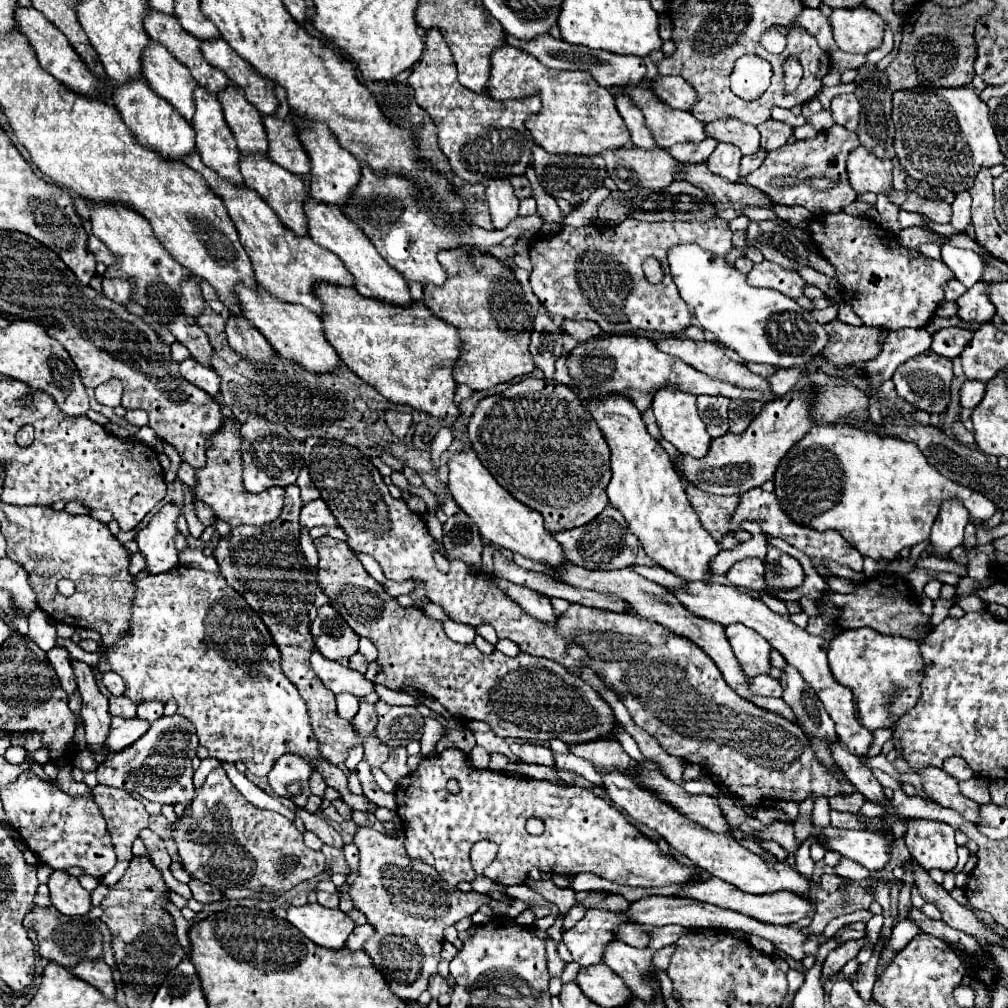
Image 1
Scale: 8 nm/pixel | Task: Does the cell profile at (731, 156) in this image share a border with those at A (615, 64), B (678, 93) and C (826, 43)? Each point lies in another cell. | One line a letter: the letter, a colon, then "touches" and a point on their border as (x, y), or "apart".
A: apart
B: apart
C: apart

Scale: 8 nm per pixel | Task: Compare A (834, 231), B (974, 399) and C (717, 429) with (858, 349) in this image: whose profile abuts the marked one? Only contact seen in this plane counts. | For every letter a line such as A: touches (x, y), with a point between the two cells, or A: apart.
A: touches (877, 327)
B: apart
C: apart

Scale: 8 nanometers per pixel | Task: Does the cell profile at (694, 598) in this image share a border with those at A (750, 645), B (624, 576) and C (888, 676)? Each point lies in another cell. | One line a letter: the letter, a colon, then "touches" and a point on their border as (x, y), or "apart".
A: touches (752, 629)
B: touches (695, 613)
C: touches (848, 688)

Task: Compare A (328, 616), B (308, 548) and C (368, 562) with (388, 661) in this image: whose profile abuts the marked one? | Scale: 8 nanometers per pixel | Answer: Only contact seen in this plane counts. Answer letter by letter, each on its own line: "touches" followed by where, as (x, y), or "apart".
A: touches (343, 619)
B: touches (317, 553)
C: touches (366, 570)

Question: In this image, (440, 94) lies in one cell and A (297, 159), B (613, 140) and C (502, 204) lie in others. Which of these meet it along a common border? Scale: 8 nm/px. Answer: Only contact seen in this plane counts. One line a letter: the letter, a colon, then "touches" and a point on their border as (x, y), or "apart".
A: apart
B: touches (529, 116)
C: touches (497, 178)

